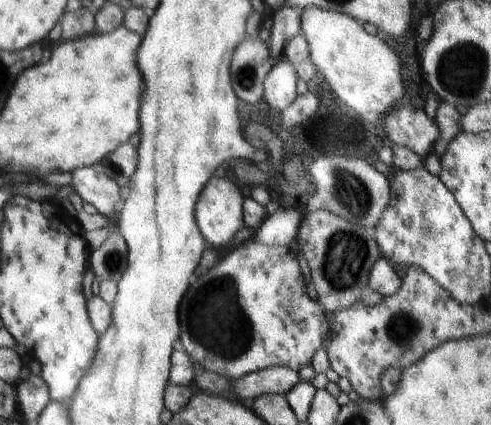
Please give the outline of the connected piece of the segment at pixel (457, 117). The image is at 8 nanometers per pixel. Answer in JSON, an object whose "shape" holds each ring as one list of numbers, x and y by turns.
{"shape":[[443,101,439,104,433,118,439,130,439,138,436,140,433,152,439,158,447,151,453,138,462,133,461,118,462,115,453,105]]}

